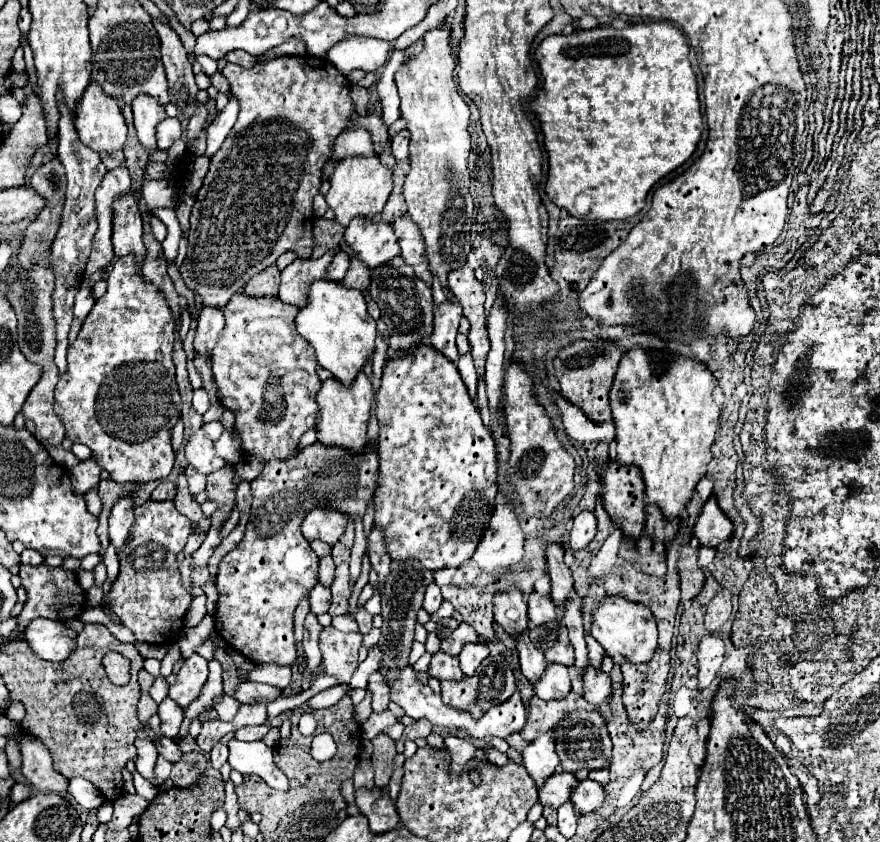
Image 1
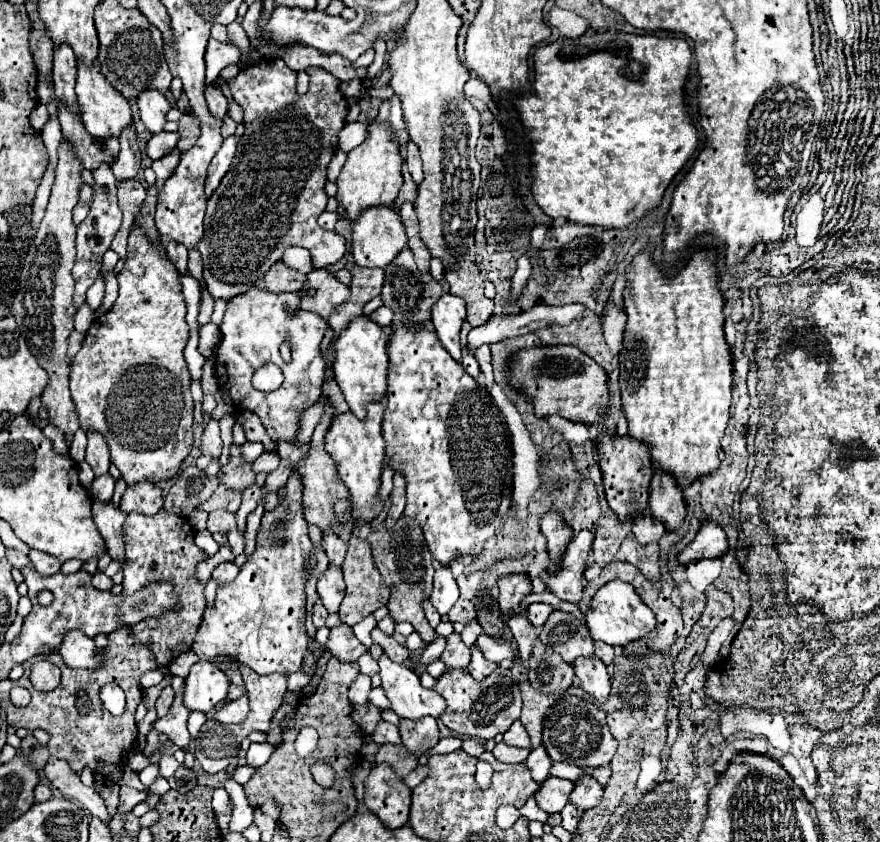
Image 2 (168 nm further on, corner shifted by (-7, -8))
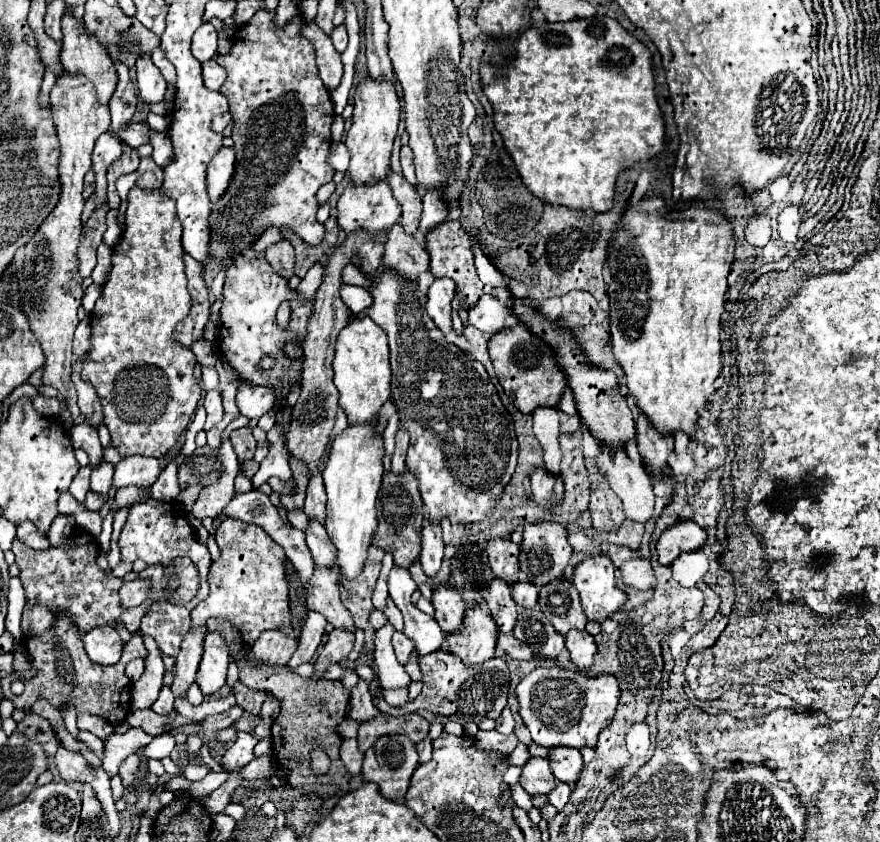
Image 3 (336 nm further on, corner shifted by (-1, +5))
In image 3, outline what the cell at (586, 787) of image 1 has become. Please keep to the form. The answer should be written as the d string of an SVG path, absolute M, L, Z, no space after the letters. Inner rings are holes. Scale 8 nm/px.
M553 747L549 751L549 763L553 767L553 775L557 781L575 785L583 771L583 757L579 749L565 749L565 747Z

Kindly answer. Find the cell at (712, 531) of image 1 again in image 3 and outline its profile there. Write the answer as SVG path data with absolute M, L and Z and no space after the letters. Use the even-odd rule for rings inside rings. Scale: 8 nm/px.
M679 521L667 531L657 541L657 555L661 565L671 565L673 559L677 559L685 551L697 551L705 545L707 541L707 531L697 525L695 521Z

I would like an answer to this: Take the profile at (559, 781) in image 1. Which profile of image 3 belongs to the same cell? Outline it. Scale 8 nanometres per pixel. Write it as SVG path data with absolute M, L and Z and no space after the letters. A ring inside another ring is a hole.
M529 759L527 765L523 765L523 773L521 773L521 787L529 793L529 795L549 795L555 789L557 781L555 775L551 771L549 759Z

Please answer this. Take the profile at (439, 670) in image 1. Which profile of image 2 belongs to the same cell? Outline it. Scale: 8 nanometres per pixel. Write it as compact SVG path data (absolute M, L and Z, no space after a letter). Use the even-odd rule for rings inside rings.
M449 634L447 638L447 648L441 654L441 660L445 662L447 668L461 668L467 670L467 664L471 660L471 652L469 648L463 644L461 634Z

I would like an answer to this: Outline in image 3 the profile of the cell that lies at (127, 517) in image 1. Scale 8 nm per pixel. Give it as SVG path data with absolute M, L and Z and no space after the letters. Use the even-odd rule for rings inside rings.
M129 457L121 459L115 467L113 475L113 487L123 489L129 485L135 485L139 489L149 489L161 473L161 465L153 457Z

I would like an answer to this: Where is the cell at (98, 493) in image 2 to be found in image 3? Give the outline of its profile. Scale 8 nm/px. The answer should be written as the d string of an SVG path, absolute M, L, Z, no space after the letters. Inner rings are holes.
M79 423L69 431L73 447L83 447L83 451L89 455L89 467L95 469L103 461L103 447L97 437L97 429L89 427L87 423Z

